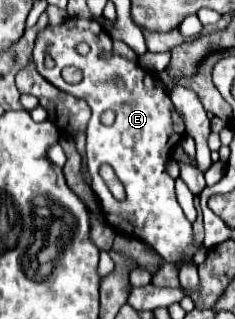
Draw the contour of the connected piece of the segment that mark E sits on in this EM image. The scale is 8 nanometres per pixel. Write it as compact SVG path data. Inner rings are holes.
M68 18L64 24L44 28L38 34L34 62L38 72L48 82L86 100L90 106L92 113L86 126L86 162L92 176L92 190L100 200L108 224L120 234L148 242L164 260L178 264L184 252L192 256L202 248L192 244L192 224L186 220L176 200L174 178L166 172L166 162L186 134L184 118L176 112L170 94L156 84L156 76L150 70L144 70L136 60L128 60L118 54L110 60L102 60L100 50L112 50L108 32L96 20ZM64 66L80 68L84 74L82 82L64 82L60 76ZM104 110L116 112L112 126L100 124L100 114ZM102 164L110 164L114 168L126 188L126 200L116 200L110 196L110 190L98 172Z

